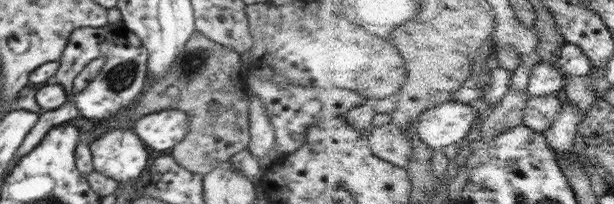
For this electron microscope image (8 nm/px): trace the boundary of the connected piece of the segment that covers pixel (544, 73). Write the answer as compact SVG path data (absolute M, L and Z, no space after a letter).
M539 61L531 74L529 93L531 96L549 97L558 95L558 92L567 85L567 75L562 70L554 68L548 61Z

